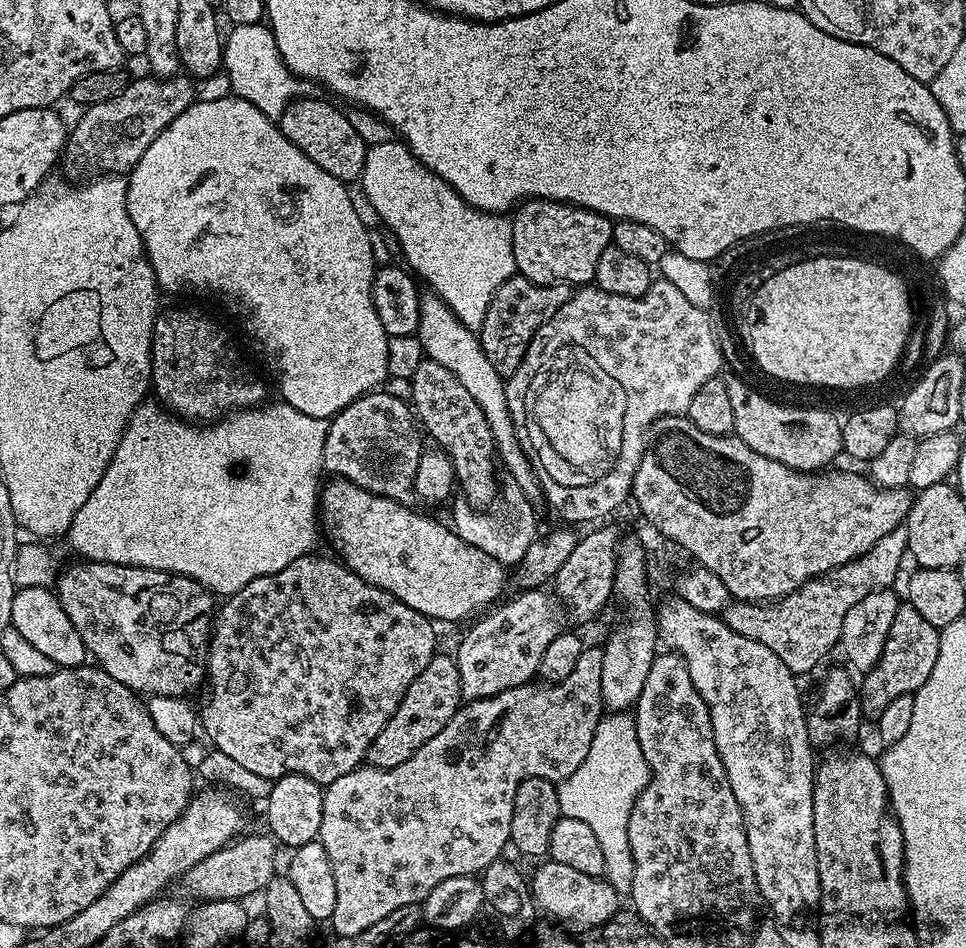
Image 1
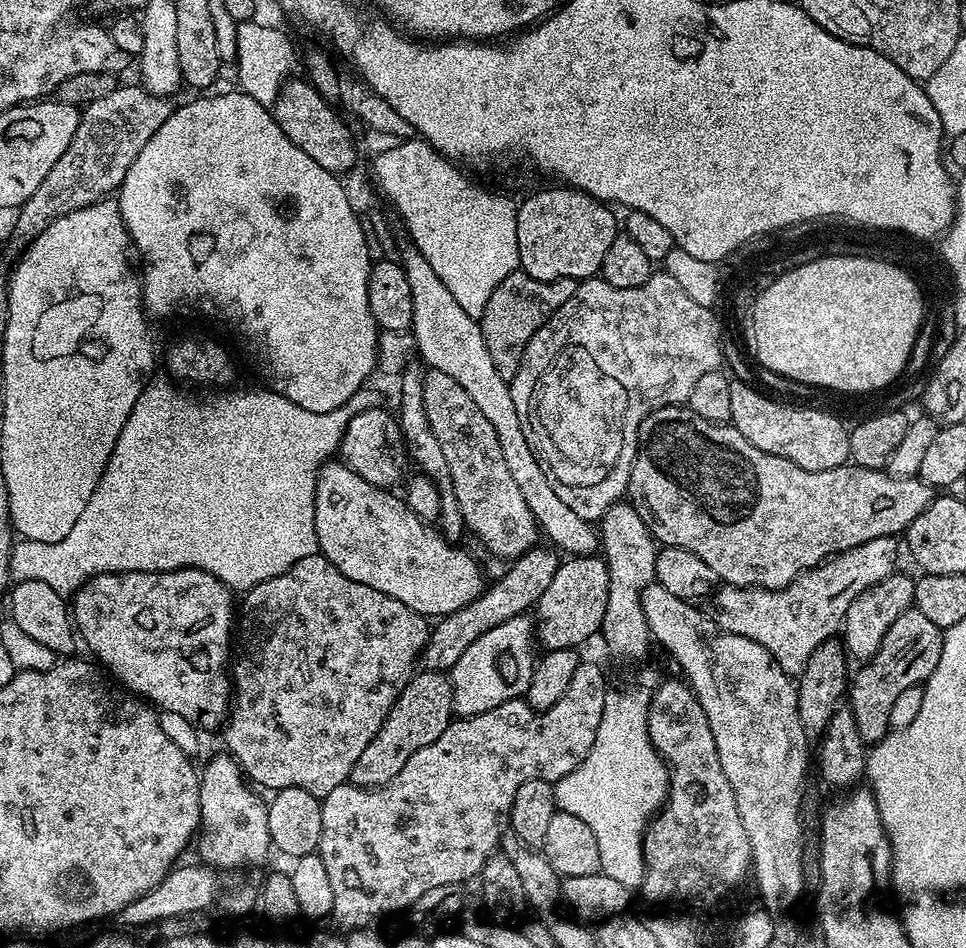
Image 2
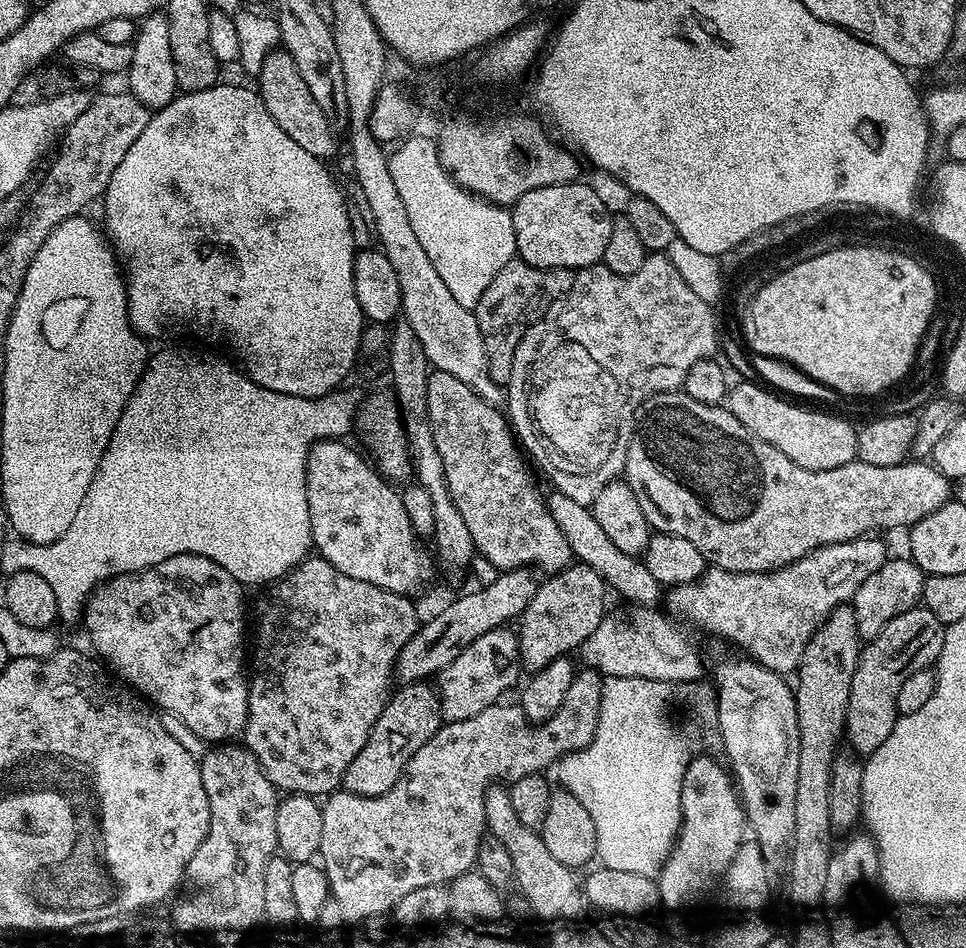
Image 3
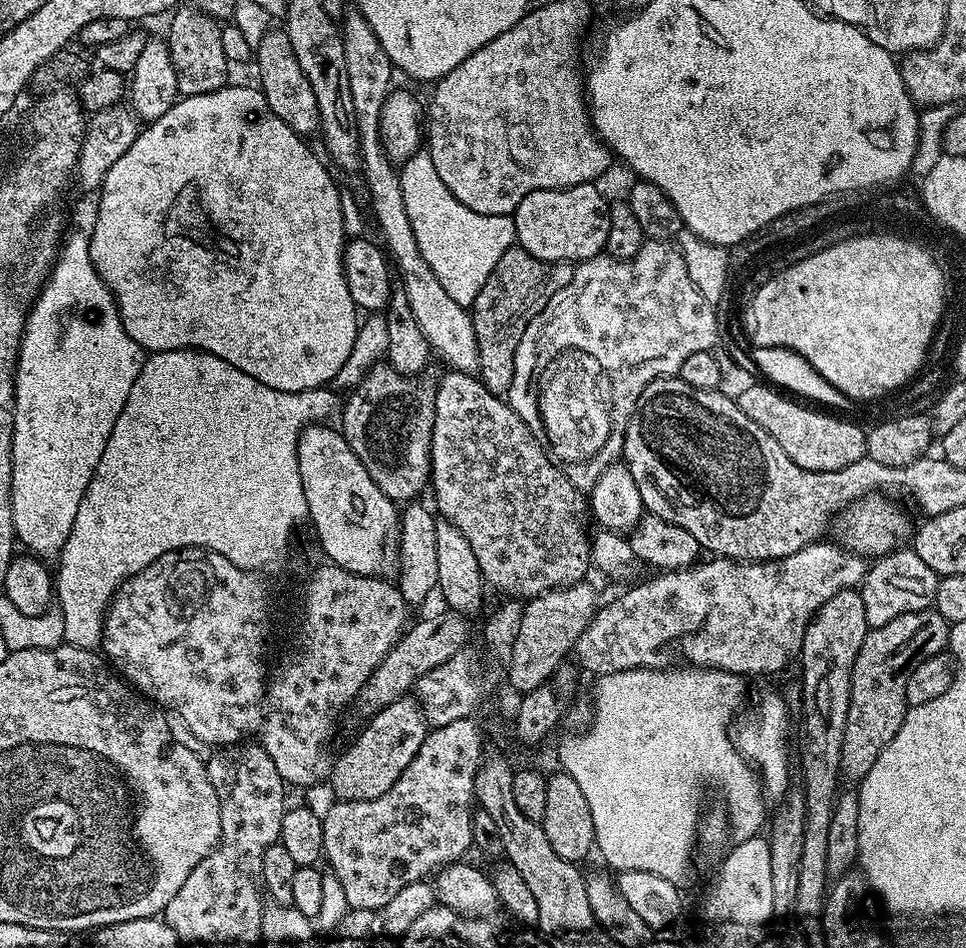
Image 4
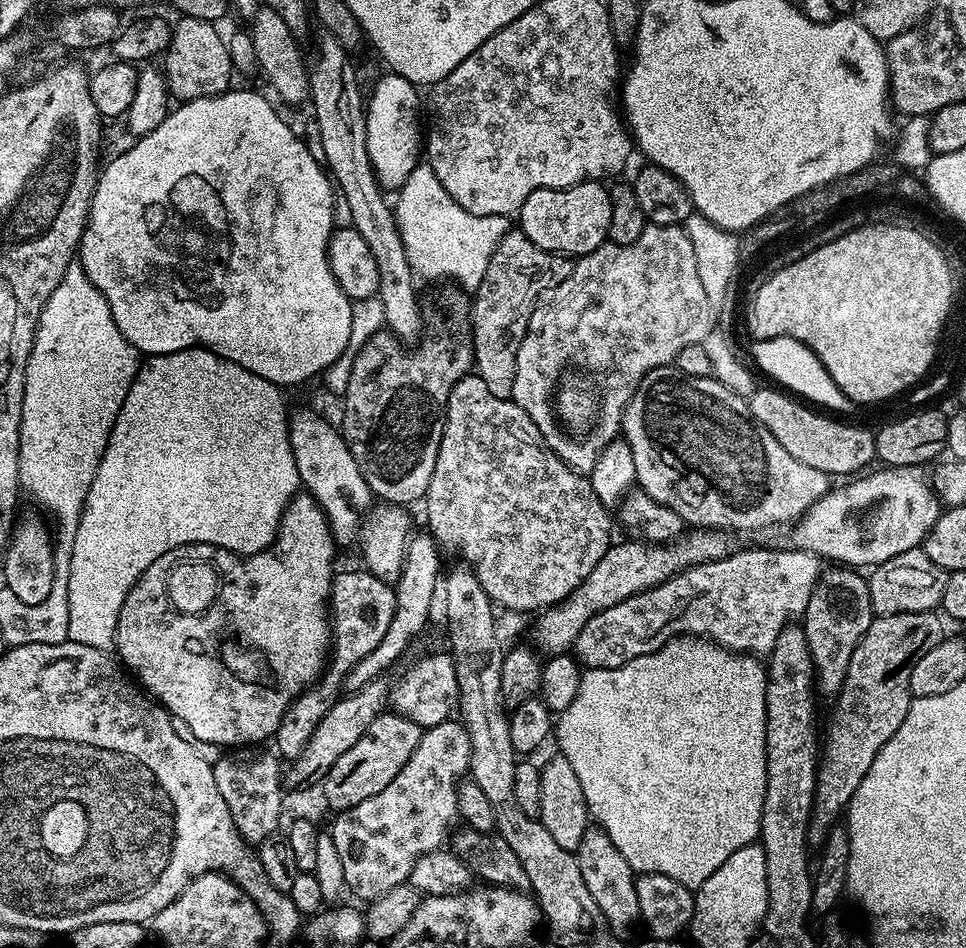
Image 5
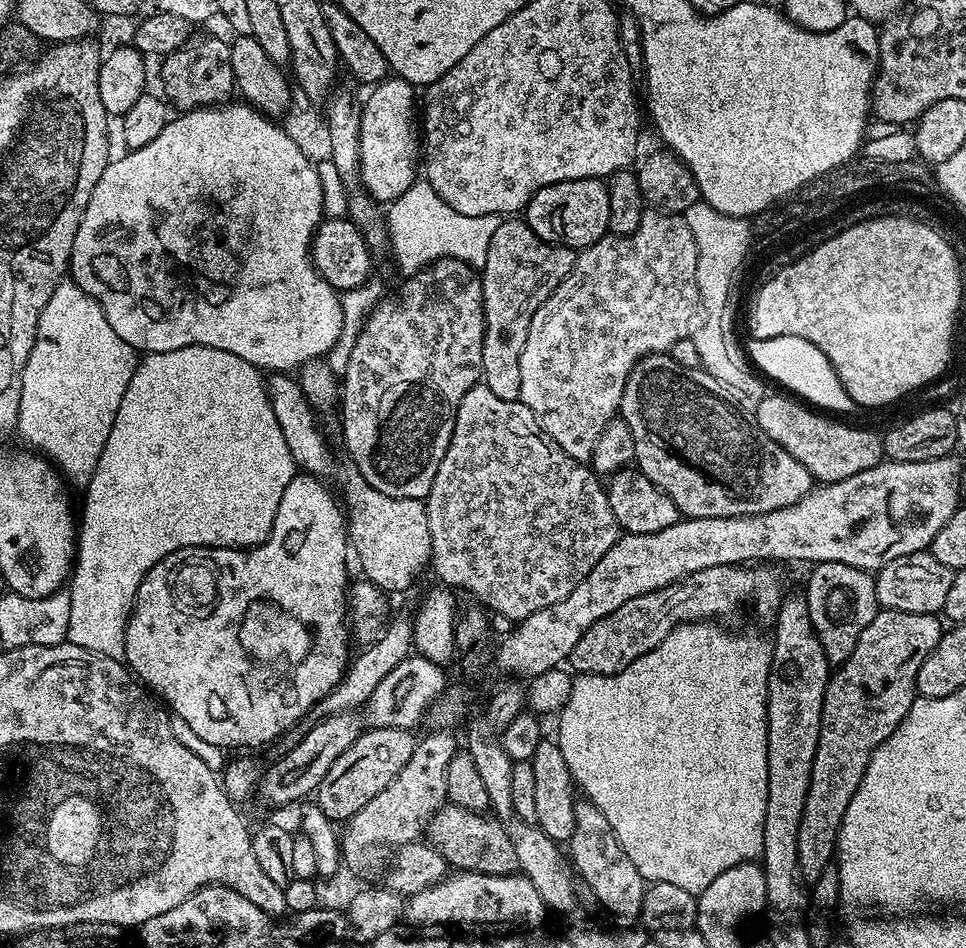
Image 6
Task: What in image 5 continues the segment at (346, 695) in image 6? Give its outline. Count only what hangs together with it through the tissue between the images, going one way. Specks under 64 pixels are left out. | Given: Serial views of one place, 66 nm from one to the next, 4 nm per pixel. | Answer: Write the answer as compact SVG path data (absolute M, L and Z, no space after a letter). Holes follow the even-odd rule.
M417 531L408 544L406 558L402 566L402 574L396 579L396 605L394 618L390 622L390 630L386 630L386 638L348 672L344 678L343 687L348 692L357 692L372 680L379 680L385 675L384 671L407 650L412 639L428 624L428 615L432 612L432 603L438 600L438 585L442 580L440 572L440 556L442 549L434 537L427 531Z

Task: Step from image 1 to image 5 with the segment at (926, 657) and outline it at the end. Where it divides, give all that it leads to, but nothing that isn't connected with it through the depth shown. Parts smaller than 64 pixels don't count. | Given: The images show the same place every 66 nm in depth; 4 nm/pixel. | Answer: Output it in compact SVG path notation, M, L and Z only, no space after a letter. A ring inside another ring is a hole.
M935 611L903 612L889 616L876 616L872 625L866 630L864 637L858 642L850 659L849 670L846 671L844 685L835 697L836 709L832 712L832 721L828 724L828 737L822 740L822 755L816 769L816 793L812 803L812 818L808 822L808 843L812 846L823 845L828 831L837 823L836 820L845 815L850 801L854 798L854 790L862 786L862 778L866 778L866 770L874 766L874 758L878 758L878 750L894 738L894 730L902 726L902 718L906 718L906 710L910 710L913 702L910 690L910 673L914 666L929 650L934 650L938 642L946 639L945 621Z

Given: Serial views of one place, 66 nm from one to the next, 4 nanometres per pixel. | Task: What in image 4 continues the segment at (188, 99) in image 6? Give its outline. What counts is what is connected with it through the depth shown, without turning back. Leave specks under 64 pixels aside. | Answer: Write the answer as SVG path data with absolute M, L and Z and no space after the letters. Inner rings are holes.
M191 6L177 7L171 13L172 21L168 24L166 43L168 53L174 66L174 74L178 82L178 93L181 97L210 94L225 87L230 69L230 61L222 50L220 38L221 25L212 17Z

